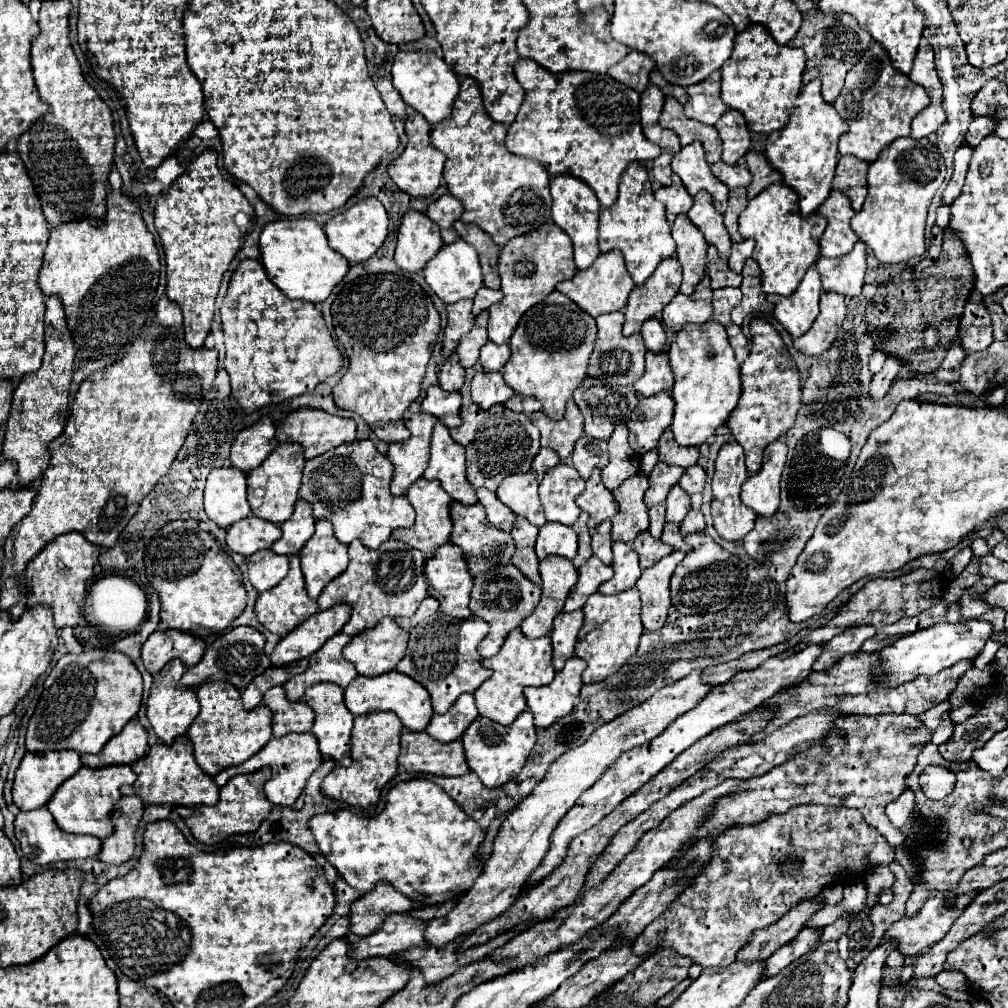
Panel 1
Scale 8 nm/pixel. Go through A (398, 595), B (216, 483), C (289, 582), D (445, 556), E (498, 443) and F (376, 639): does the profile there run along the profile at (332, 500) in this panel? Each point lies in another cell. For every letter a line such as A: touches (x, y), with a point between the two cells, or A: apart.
A: touches (363, 544)
B: apart
C: apart
D: apart
E: apart
F: apart

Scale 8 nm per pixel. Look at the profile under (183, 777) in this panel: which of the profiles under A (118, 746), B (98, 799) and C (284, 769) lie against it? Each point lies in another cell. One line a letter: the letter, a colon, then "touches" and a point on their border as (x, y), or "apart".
A: touches (143, 755)
B: touches (131, 783)
C: touches (214, 782)

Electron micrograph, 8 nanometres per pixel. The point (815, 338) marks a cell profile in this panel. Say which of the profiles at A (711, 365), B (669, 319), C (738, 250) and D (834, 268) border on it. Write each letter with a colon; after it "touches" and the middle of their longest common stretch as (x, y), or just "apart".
A: apart
B: apart
C: apart
D: touches (836, 293)

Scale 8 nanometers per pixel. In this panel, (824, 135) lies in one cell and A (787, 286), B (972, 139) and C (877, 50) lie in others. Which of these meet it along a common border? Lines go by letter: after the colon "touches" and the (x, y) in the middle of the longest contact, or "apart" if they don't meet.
A: touches (797, 200)
B: apart
C: touches (843, 133)

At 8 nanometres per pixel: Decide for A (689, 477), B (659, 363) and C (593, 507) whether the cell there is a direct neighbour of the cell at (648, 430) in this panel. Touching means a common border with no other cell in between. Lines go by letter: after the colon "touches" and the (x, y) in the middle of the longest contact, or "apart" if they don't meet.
A: apart
B: touches (654, 394)
C: apart

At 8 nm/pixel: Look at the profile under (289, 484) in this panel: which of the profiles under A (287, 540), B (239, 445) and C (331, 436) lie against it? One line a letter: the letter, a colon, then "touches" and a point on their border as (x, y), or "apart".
A: touches (292, 512)
B: touches (264, 460)
C: touches (296, 443)

